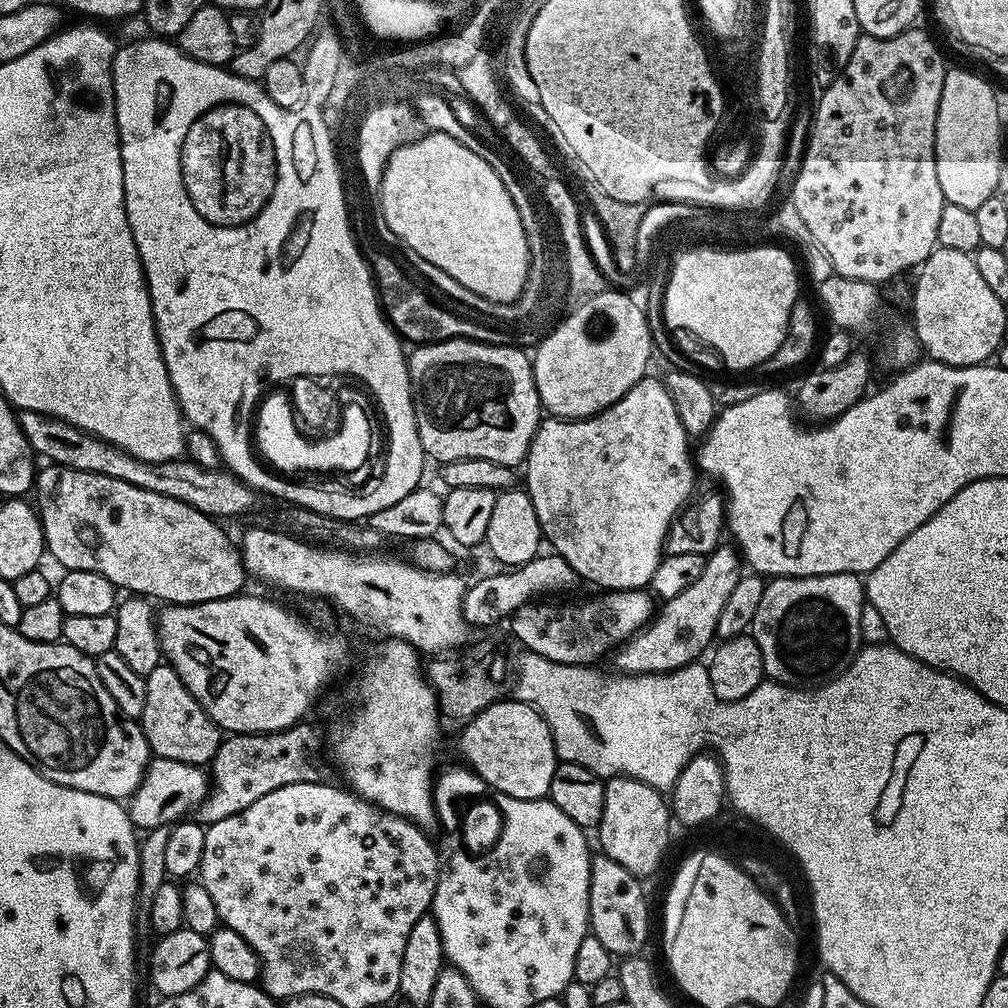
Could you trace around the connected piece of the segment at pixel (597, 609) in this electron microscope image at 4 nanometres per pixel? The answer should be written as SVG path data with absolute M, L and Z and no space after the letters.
M631 588L625 592L604 590L600 596L588 596L585 600L576 600L573 604L548 604L552 602L529 602L523 604L517 612L512 613L510 625L516 640L527 651L538 654L542 658L550 658L550 662L562 662L563 664L578 664L592 666L604 655L611 653L613 649L624 643L625 640L636 635L642 628L648 627L654 615L653 597L647 591Z

